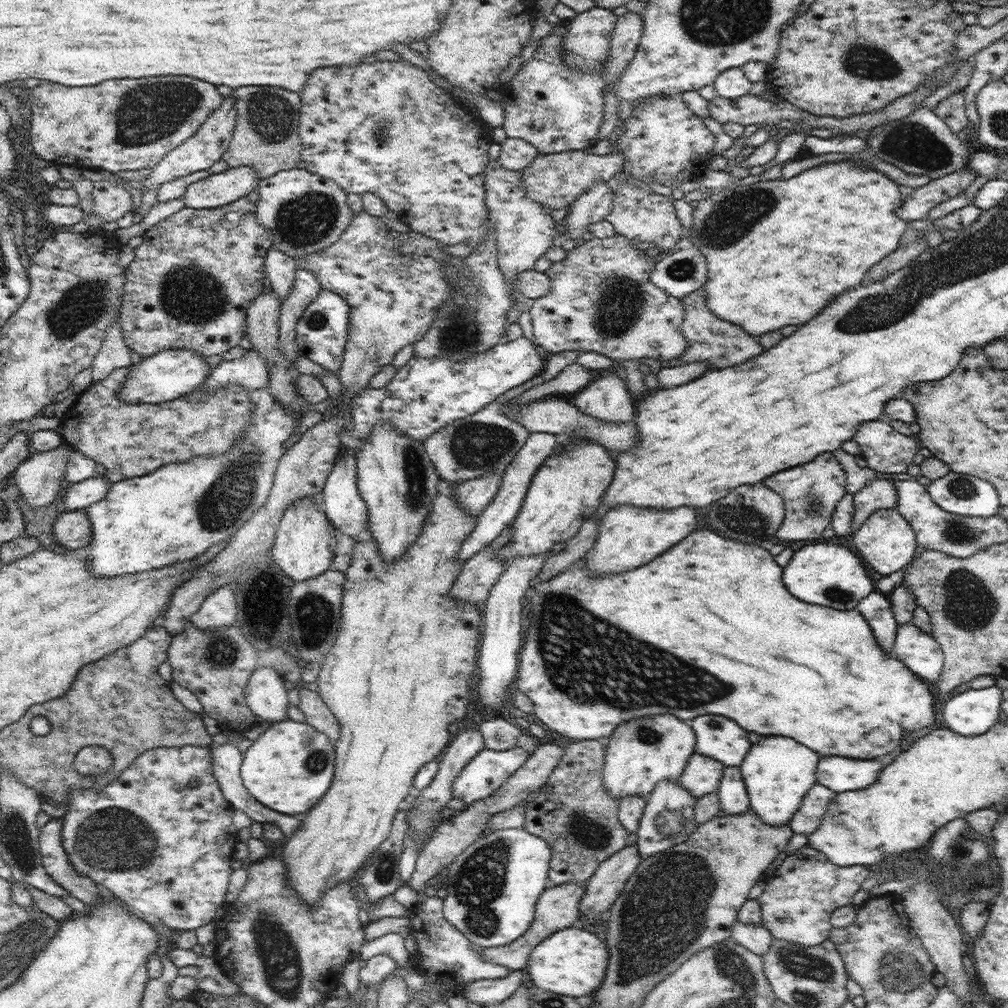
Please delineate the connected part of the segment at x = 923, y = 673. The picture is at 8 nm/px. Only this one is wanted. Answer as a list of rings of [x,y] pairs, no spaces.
[[[914,623],[899,625],[892,655],[904,662],[912,674],[935,687],[944,666],[944,655],[932,634],[920,630]]]

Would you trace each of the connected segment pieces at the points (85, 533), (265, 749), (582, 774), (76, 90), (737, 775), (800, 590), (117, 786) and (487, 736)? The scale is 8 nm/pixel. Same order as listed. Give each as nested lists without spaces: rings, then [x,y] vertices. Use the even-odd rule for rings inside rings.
[[[67,511],[58,515],[53,524],[54,539],[70,551],[92,542],[92,527],[85,512]]]
[[[286,718],[272,723],[243,754],[243,760],[241,777],[244,778],[244,786],[258,802],[276,812],[304,814],[326,794],[326,790],[332,784],[332,774],[335,773],[335,745],[326,734],[312,725]]]
[[[579,739],[565,745],[565,753],[559,758],[557,767],[548,780],[537,790],[538,796],[526,803],[527,811],[522,827],[530,834],[543,838],[552,851],[549,864],[550,885],[586,884],[601,862],[626,846],[629,832],[619,821],[620,798],[613,797],[603,783],[606,749],[606,742],[599,739]]]
[[[188,76],[124,78],[86,87],[40,82],[40,86],[32,88],[30,96],[20,94],[25,100],[29,100],[33,112],[28,136],[37,157],[56,164],[63,170],[88,167],[104,168],[108,172],[153,168],[169,152],[194,136],[214,110],[221,107],[223,98],[216,85]]]
[[[725,767],[717,793],[720,808],[726,815],[744,814],[750,810],[748,791],[740,767]]]
[[[825,542],[808,544],[794,552],[788,565],[782,568],[782,580],[788,592],[800,601],[848,611],[857,609],[864,598],[876,591],[864,566],[858,554],[844,546]]]
[[[186,745],[180,747],[168,747],[168,746],[160,746],[158,748],[154,748],[152,750],[147,750],[144,754],[141,754],[136,758],[134,762],[124,772],[110,784],[107,784],[104,788],[93,788],[93,789],[84,789],[81,791],[80,789],[75,789],[70,793],[69,802],[67,802],[68,813],[62,817],[63,820],[63,829],[62,829],[62,846],[65,850],[65,853],[68,855],[72,866],[84,876],[89,876],[106,894],[110,894],[110,896],[114,895],[118,897],[125,905],[135,914],[143,919],[150,920],[155,919],[157,921],[161,921],[171,930],[176,930],[178,933],[181,931],[195,931],[196,928],[200,928],[200,926],[204,926],[211,921],[215,921],[217,918],[217,913],[220,911],[220,907],[226,903],[226,890],[228,890],[228,879],[230,878],[230,874],[232,874],[232,867],[230,867],[233,862],[233,854],[234,854],[234,846],[238,842],[237,839],[237,828],[233,825],[233,817],[234,817],[234,806],[230,804],[224,797],[221,788],[219,787],[219,782],[216,780],[216,777],[213,775],[213,750],[208,747],[199,747],[196,745]]]
[[[504,718],[478,723],[478,730],[484,737],[485,747],[497,751],[516,747],[518,738],[525,732],[520,726]]]

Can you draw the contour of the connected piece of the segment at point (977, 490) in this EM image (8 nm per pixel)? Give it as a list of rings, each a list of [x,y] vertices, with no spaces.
[[[950,471],[926,486],[932,500],[952,514],[994,516],[1001,509],[996,487],[983,478]]]

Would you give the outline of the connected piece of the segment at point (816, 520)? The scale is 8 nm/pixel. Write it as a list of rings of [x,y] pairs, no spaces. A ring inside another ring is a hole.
[[[834,453],[820,454],[816,460],[784,470],[764,480],[768,488],[780,494],[786,510],[786,520],[780,525],[776,537],[781,541],[800,541],[808,538],[820,538],[821,533],[830,526],[836,505],[847,493],[847,476],[834,456]]]

